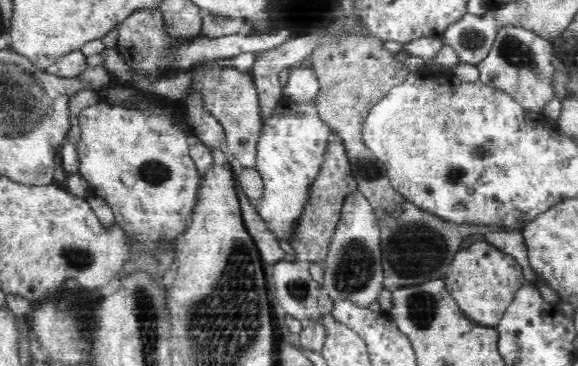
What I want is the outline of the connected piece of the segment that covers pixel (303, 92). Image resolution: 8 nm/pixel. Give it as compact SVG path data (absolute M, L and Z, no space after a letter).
M305 61L296 62L291 66L288 81L283 88L285 99L294 102L314 100L318 95L320 84L316 72Z

